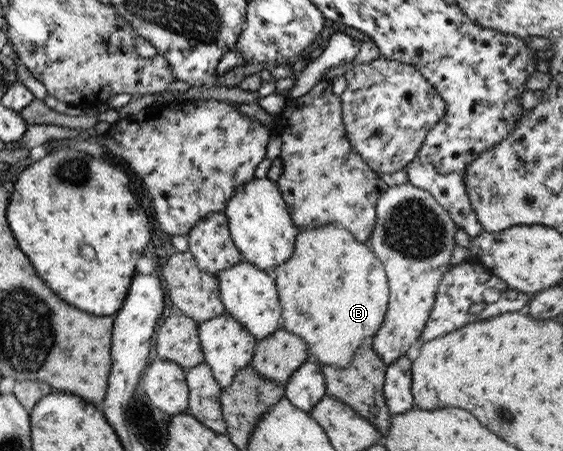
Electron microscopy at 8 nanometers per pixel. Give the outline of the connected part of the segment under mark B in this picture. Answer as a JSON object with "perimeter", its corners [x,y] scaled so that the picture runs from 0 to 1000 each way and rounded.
{"perimeter":[[[577,497],[572,501],[552,501],[551,506],[535,506],[522,525],[520,561],[506,583],[490,588],[481,610],[487,616],[487,630],[492,641],[492,659],[499,683],[499,725],[510,732],[512,738],[535,749],[542,761],[549,800],[561,803],[570,809],[584,809],[599,816],[616,814],[623,803],[632,776],[648,758],[654,758],[666,745],[677,714],[680,712],[689,670],[689,641],[686,610],[679,583],[670,574],[670,568],[648,545],[648,539],[634,534],[623,514],[609,508],[595,497]]]}

